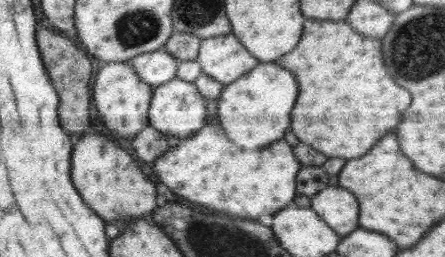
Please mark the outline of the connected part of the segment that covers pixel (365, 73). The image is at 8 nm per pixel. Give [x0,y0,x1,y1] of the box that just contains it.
[274,19,411,162]

